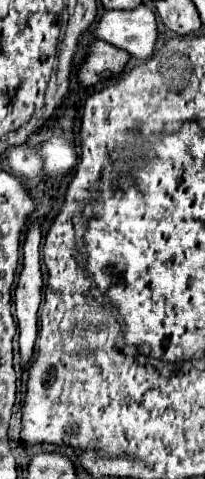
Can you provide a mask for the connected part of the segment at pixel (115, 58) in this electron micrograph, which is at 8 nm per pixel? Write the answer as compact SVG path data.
M96 40L90 44L88 60L80 68L80 82L82 86L94 86L98 82L108 82L120 76L132 56L108 46L108 42Z

